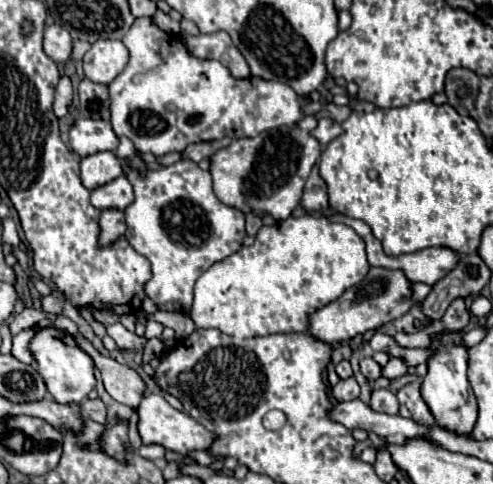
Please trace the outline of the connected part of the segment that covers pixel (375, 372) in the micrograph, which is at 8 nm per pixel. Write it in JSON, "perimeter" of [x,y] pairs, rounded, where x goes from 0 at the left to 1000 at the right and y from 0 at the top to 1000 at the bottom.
{"perimeter":[[[740,736],[736,744],[732,744],[732,769],[736,769],[736,777],[744,781],[744,785],[765,785],[769,777],[773,777],[773,756],[753,740],[753,736]]]}

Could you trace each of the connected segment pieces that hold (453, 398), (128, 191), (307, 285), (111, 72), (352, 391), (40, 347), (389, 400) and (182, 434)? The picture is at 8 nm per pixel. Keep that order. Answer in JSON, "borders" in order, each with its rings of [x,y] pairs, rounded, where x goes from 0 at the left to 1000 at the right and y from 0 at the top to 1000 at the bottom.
{"borders":[[[[931,682],[931,686],[899,686],[878,698],[874,719],[882,727],[866,744],[866,773],[854,793],[854,818],[866,831],[870,847],[878,851],[886,876],[927,897],[951,897],[968,868],[968,826],[947,785],[951,719],[939,715],[939,694],[943,686]]],[[[241,364],[185,397],[185,421],[201,434],[237,430],[254,434],[270,417],[270,384],[262,380],[258,364]]],[[[586,446],[554,467],[533,467],[505,512],[436,541],[396,587],[396,620],[383,653],[400,678],[440,678],[477,698],[546,694],[562,686],[619,686],[623,653],[684,620],[708,591],[720,591],[748,562],[740,504],[716,471],[667,459],[659,446]]],[[[197,83],[168,120],[172,157],[189,169],[225,174],[254,140],[262,107],[245,83]]],[[[712,777],[704,785],[692,785],[684,798],[675,798],[675,818],[684,826],[720,826],[728,818],[728,793]]],[[[108,674],[99,678],[79,678],[71,686],[71,694],[59,707],[59,727],[67,731],[67,740],[75,744],[75,764],[95,798],[95,810],[103,814],[103,822],[120,835],[160,835],[176,822],[176,814],[193,802],[193,777],[189,777],[189,744],[181,740],[181,731],[172,731],[152,698],[136,686],[124,686]]],[[[757,806],[748,839],[757,847],[781,851],[781,855],[805,855],[809,851],[809,831],[793,806]]],[[[298,814],[298,818],[290,818],[290,826],[274,843],[274,851],[282,860],[278,888],[282,888],[282,901],[286,901],[290,917],[327,917],[335,930],[347,930],[347,934],[379,942],[387,930],[416,930],[432,913],[432,897],[424,897],[424,888],[416,888],[383,855],[355,847],[331,822],[331,814]]]]}

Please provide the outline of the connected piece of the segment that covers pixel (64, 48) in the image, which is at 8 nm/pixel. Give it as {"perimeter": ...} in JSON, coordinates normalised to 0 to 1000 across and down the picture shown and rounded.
{"perimeter":[[[116,50],[91,58],[87,103],[103,124],[136,128],[144,120],[144,74],[140,74],[140,66]]]}

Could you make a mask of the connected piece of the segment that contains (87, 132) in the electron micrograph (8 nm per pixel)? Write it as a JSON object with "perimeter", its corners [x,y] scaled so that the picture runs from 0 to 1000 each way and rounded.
{"perimeter":[[[160,244],[140,273],[144,306],[156,322],[172,326],[193,314],[209,310],[237,310],[241,285],[233,281],[229,264],[213,248],[185,248],[185,244]]]}

